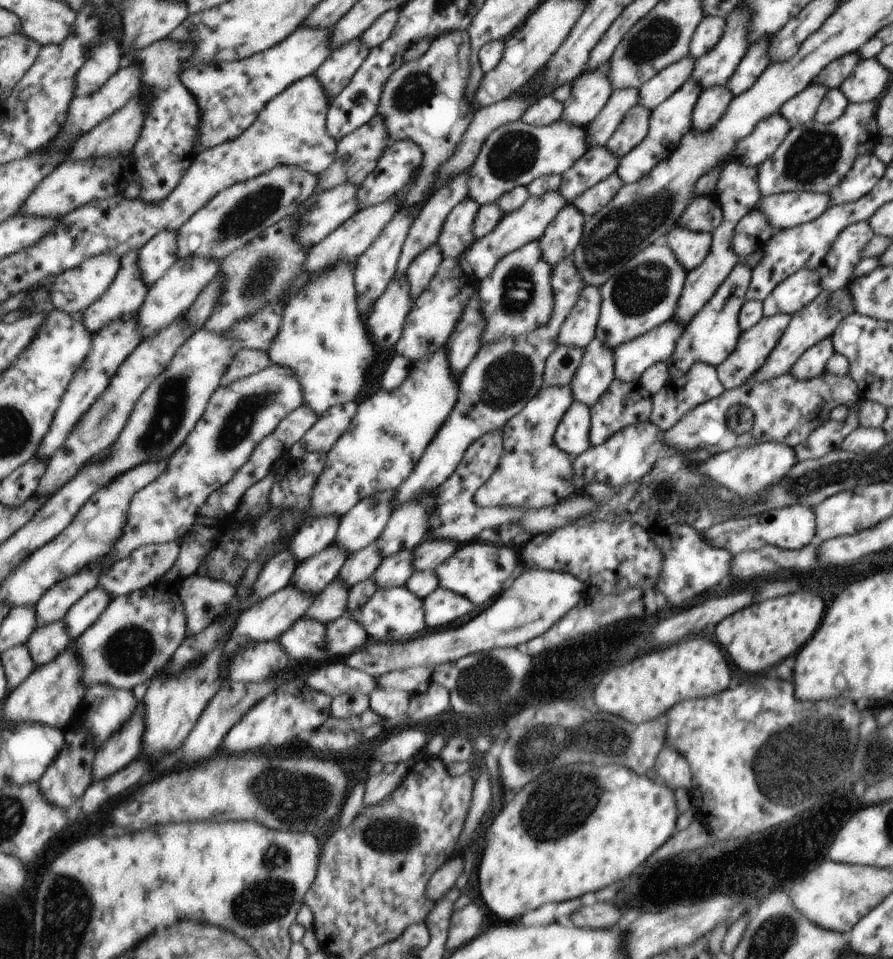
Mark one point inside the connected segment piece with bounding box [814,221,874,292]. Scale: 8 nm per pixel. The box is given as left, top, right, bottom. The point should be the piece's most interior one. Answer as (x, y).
(835, 271)

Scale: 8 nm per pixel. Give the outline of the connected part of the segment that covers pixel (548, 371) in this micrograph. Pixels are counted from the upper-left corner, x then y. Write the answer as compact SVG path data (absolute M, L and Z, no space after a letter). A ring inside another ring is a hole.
M558 345L554 353L546 360L545 370L542 372L541 388L569 385L581 356L582 350L578 347Z

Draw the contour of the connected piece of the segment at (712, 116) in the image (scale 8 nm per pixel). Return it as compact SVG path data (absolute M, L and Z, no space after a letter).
M726 84L701 91L691 112L689 131L712 130L725 114L732 98L733 96L727 91Z

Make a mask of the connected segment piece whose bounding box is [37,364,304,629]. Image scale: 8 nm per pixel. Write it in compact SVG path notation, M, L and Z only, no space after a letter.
M271 364L258 374L227 385L212 397L207 411L186 443L175 452L167 472L134 497L122 538L116 548L95 568L79 572L71 580L57 584L37 603L37 629L64 620L79 599L98 587L99 574L105 567L128 558L140 547L166 544L186 536L199 518L198 510L213 492L234 479L235 474L251 459L255 448L270 436L291 412L303 406L304 395L299 378L288 367Z

